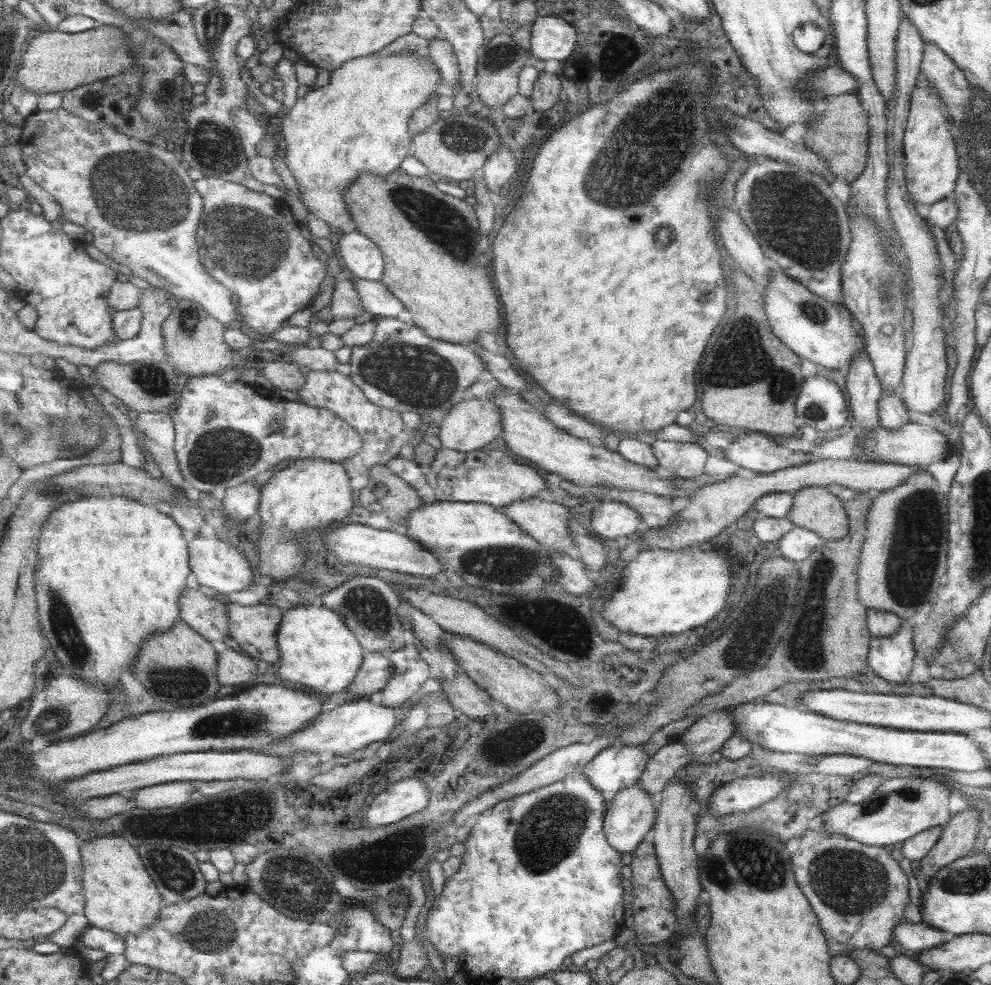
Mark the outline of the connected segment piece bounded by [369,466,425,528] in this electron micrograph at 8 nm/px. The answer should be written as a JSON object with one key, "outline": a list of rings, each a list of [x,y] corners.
{"outline":[[[387,466],[371,468],[371,480],[375,484],[385,484],[387,496],[381,498],[375,506],[371,506],[369,512],[385,512],[391,522],[409,528],[411,514],[425,506],[423,496],[419,496],[419,490],[415,490],[415,486],[391,472]]]}

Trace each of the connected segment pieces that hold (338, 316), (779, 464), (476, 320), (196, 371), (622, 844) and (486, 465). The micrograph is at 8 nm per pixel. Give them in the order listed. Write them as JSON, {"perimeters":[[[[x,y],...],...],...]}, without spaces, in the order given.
{"perimeters":[[[[345,278],[335,280],[335,290],[329,306],[331,306],[331,316],[335,320],[355,320],[361,312],[365,312],[363,300],[353,280],[345,280]]],[[[741,434],[735,442],[731,442],[723,456],[729,464],[735,468],[751,470],[751,472],[779,472],[785,468],[801,466],[813,462],[817,456],[809,456],[803,452],[791,452],[783,446],[773,444],[773,440],[761,436],[761,434]]],[[[403,168],[393,172],[391,176],[377,174],[361,174],[345,192],[347,210],[353,216],[355,230],[371,238],[387,260],[387,270],[381,282],[401,298],[407,310],[413,314],[413,324],[427,330],[435,340],[447,340],[455,344],[477,344],[479,332],[495,332],[501,322],[501,300],[497,296],[495,284],[491,280],[489,266],[485,266],[479,258],[481,254],[473,252],[481,234],[479,234],[479,218],[475,208],[465,200],[443,192],[437,182],[429,176],[411,176]]],[[[181,302],[179,306],[175,304],[171,316],[163,324],[169,362],[175,366],[175,370],[189,378],[223,374],[227,368],[231,368],[235,354],[235,350],[231,350],[231,346],[225,342],[225,330],[227,330],[225,324],[213,318],[209,312],[205,312],[201,304],[195,302]]],[[[641,784],[619,790],[615,794],[615,798],[609,806],[607,818],[605,818],[605,832],[607,832],[607,838],[609,838],[611,846],[615,846],[621,852],[633,854],[643,844],[643,838],[651,832],[651,828],[655,828],[657,818],[659,818],[657,808],[659,808],[659,798],[651,796],[647,790],[643,790]]],[[[441,446],[435,462],[427,470],[427,482],[431,484],[437,502],[481,502],[499,510],[513,502],[537,498],[541,490],[547,490],[547,478],[541,476],[537,468],[533,470],[529,464],[515,462],[515,456],[507,456],[499,450],[491,452],[487,448],[463,454]]]]}

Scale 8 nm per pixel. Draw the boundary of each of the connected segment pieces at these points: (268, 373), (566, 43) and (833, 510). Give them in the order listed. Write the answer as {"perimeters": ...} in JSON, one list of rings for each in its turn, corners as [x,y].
{"perimeters":[[[[271,362],[263,366],[265,378],[273,384],[273,390],[285,392],[301,392],[307,384],[307,374],[299,370],[297,364],[291,362]]],[[[545,16],[539,18],[531,28],[531,56],[541,62],[565,60],[577,48],[577,30],[563,18]]],[[[801,488],[793,494],[793,504],[787,514],[793,526],[811,530],[825,542],[835,542],[847,534],[845,504],[827,488]]]]}

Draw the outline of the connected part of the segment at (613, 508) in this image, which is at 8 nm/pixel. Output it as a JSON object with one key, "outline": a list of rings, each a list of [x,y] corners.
{"outline":[[[599,502],[593,508],[589,528],[597,538],[615,542],[617,538],[629,538],[633,534],[639,534],[645,526],[641,514],[635,508],[623,502]]]}

